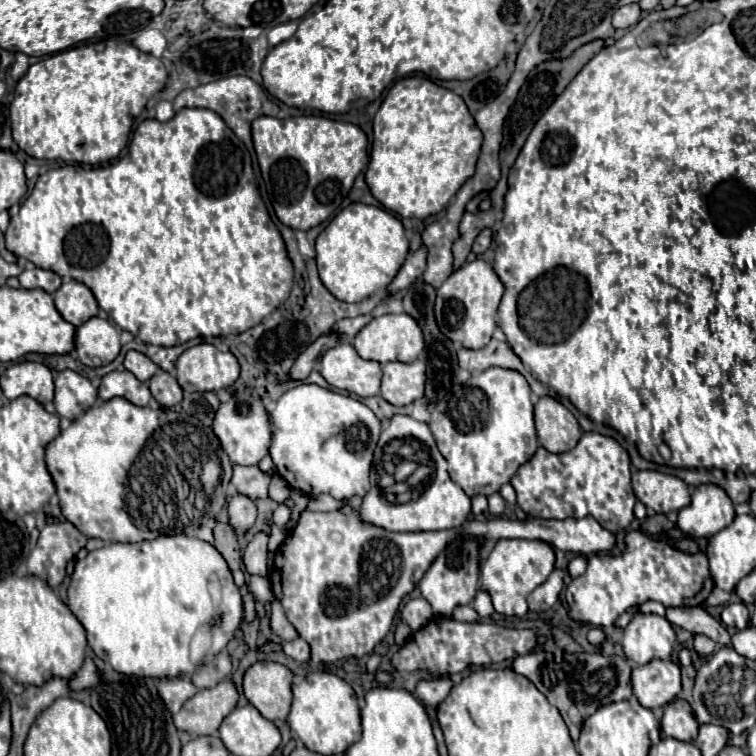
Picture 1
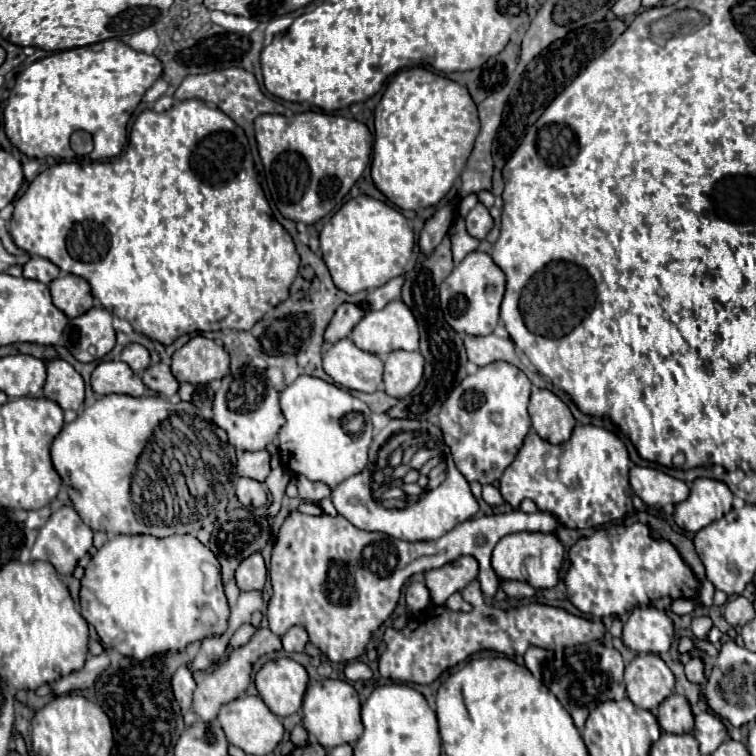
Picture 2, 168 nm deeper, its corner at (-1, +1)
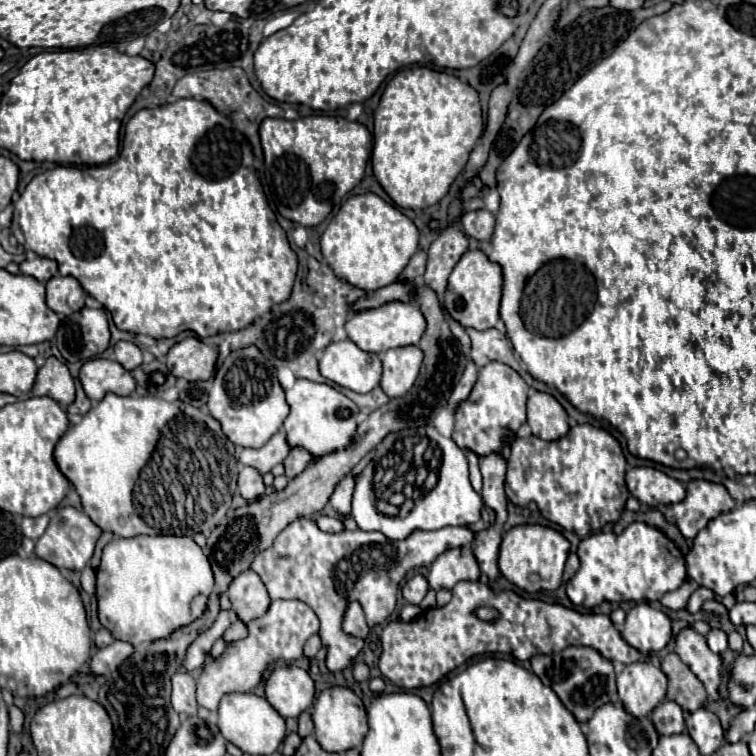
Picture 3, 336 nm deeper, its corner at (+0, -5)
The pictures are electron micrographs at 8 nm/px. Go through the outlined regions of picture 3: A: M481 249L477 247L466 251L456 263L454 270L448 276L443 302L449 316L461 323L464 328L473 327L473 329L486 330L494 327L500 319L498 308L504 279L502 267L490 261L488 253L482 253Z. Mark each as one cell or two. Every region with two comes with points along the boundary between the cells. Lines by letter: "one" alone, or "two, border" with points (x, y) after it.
A: one

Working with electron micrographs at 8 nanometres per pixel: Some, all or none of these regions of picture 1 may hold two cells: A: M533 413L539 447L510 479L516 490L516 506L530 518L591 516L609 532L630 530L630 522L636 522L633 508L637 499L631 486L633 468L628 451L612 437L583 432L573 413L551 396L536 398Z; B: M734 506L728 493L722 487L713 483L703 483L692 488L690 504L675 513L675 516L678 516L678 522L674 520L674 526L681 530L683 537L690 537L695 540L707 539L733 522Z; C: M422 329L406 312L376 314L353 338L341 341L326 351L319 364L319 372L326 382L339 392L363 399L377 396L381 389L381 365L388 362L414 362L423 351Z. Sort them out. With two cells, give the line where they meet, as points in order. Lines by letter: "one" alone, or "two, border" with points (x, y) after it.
A: two, border (583, 432), (572, 449), (561, 453), (553, 453), (539, 445)
B: one
C: two, border (350, 340), (349, 342), (360, 356), (365, 359), (374, 359), (380, 365)

